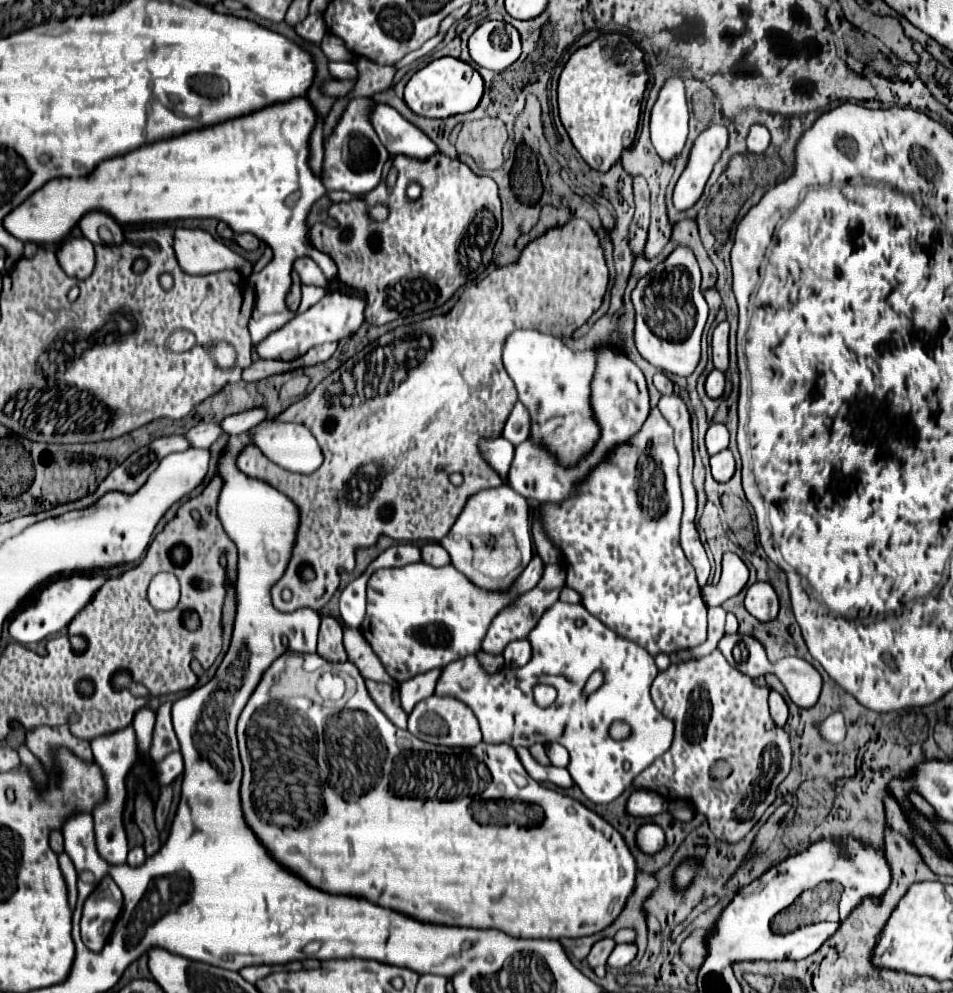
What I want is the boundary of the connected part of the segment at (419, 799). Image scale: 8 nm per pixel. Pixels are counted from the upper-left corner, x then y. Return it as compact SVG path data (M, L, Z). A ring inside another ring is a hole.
M279 657L263 675L249 703L245 705L239 723L237 739L243 761L243 781L241 781L241 801L247 823L255 829L255 835L263 839L263 845L269 847L271 855L279 855L279 861L287 865L293 873L307 879L309 885L319 887L327 893L337 895L357 895L365 897L371 903L401 911L425 923L439 925L457 925L457 927L481 927L481 929L499 929L513 937L527 939L561 939L561 937L587 937L609 927L619 913L623 911L629 895L635 889L637 881L637 863L621 833L599 817L595 811L587 809L579 801L547 789L537 781L529 779L529 785L519 789L511 781L511 773L525 773L517 757L515 747L507 743L485 743L481 741L475 747L441 747L435 745L431 751L427 745L419 745L409 731L395 727L373 703L369 697L363 679L357 677L357 691L337 713L325 705L315 705L307 697L287 697L273 701L273 687L279 681L281 671L285 669L285 659Z

